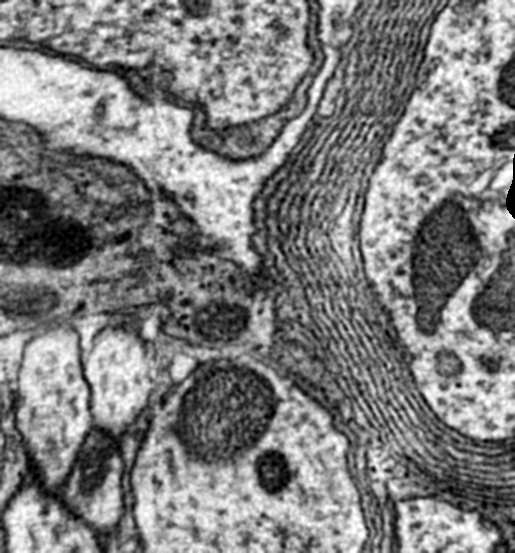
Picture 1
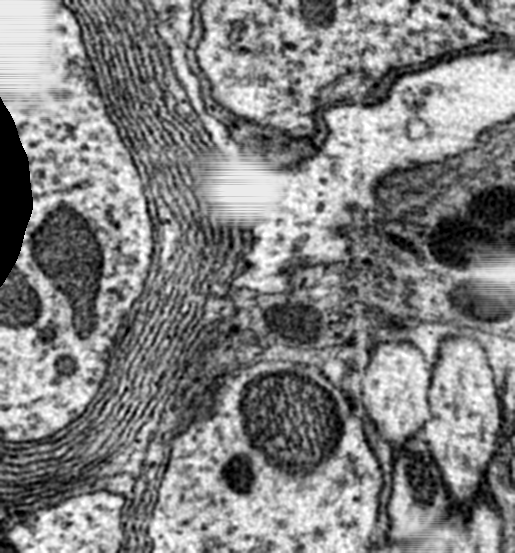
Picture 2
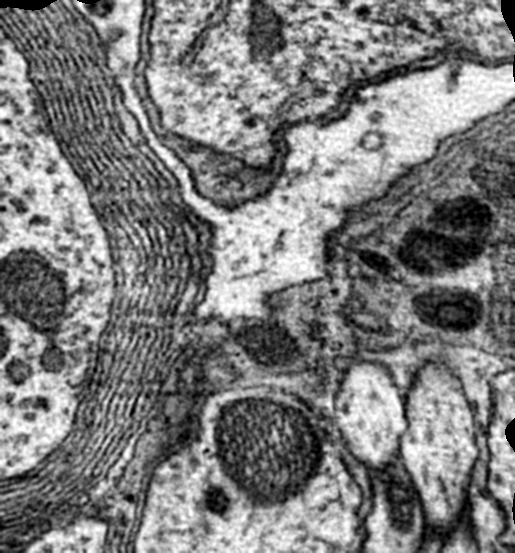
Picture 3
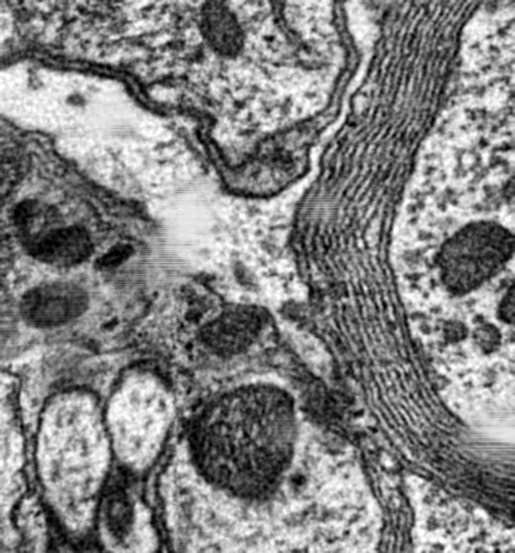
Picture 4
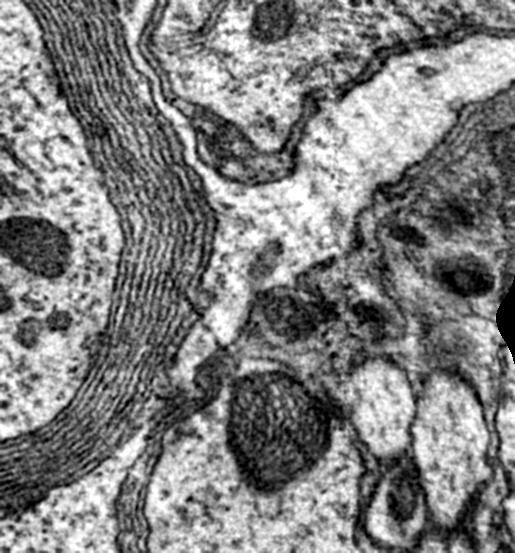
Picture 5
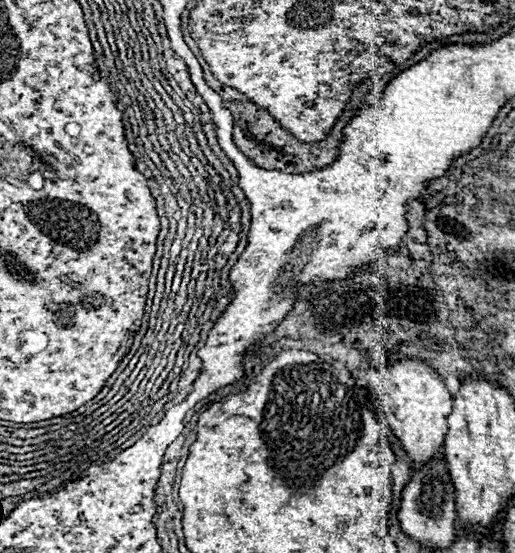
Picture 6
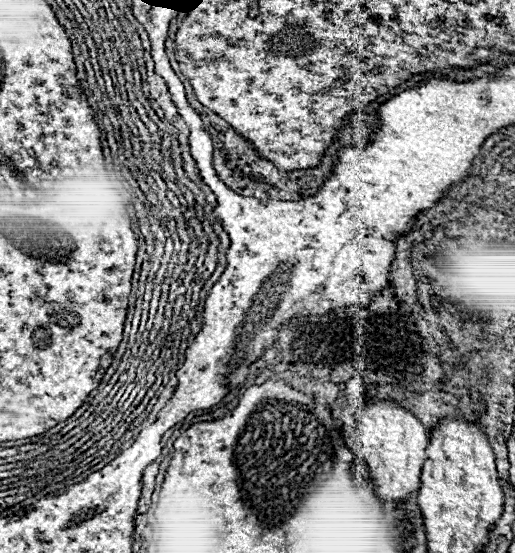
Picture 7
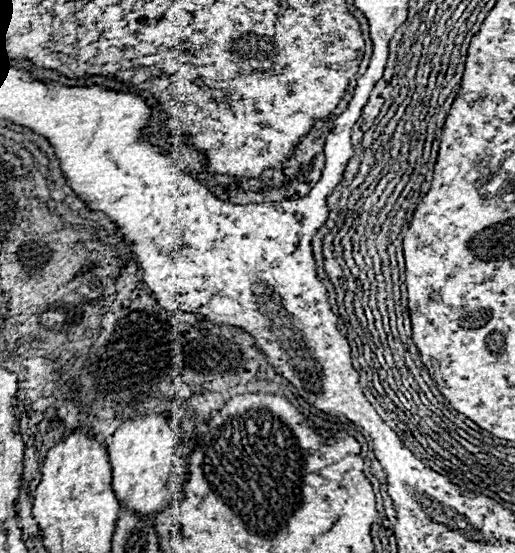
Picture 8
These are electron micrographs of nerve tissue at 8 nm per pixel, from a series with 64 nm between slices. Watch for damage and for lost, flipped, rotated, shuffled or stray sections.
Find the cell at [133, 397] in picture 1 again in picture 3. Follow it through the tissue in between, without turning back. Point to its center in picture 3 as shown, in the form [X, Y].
[369, 408]

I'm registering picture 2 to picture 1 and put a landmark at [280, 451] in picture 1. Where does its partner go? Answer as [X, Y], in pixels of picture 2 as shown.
[234, 451]

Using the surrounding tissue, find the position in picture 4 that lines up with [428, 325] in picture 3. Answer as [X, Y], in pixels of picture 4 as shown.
[75, 321]

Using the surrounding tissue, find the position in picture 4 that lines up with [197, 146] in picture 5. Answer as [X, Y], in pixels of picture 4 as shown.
[312, 161]

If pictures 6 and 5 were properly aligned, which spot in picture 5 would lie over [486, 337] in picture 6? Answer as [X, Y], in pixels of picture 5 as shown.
[448, 346]

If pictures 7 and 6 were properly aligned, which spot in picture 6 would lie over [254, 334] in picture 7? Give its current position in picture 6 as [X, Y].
[275, 308]

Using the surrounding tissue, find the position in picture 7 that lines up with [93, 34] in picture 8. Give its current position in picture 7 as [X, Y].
[443, 32]

